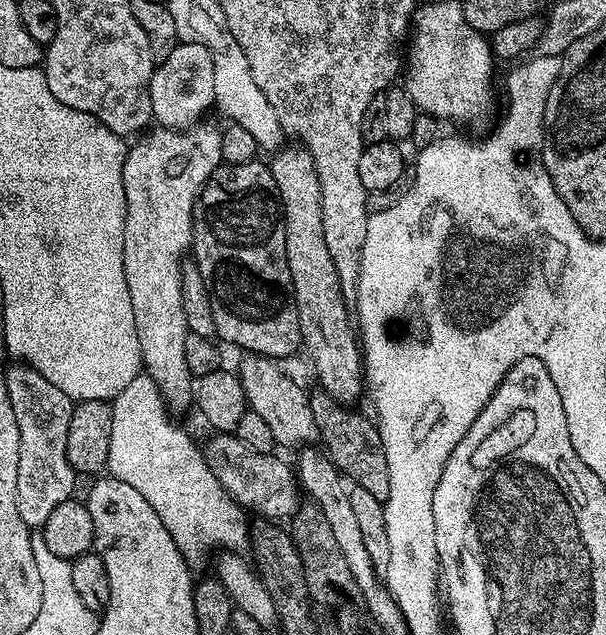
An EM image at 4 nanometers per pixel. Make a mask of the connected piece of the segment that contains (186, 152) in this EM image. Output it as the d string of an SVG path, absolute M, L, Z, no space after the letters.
M206 122L186 130L155 128L144 133L138 139L140 142L128 149L123 165L127 206L123 271L133 304L137 354L142 369L151 377L171 412L190 407L193 402L193 376L189 364L185 364L185 340L189 331L182 312L181 260L186 259L191 250L195 197L223 162L223 131Z

